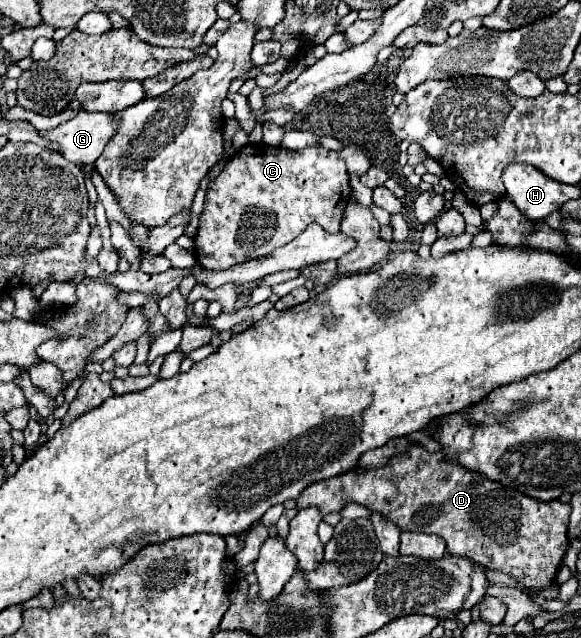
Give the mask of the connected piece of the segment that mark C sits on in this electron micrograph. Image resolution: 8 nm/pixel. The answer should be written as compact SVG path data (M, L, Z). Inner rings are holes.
M265 143L245 145L209 183L195 235L197 261L205 269L229 269L289 243L311 223L319 223L327 233L337 233L349 199L349 173L337 151L323 147L289 151Z

